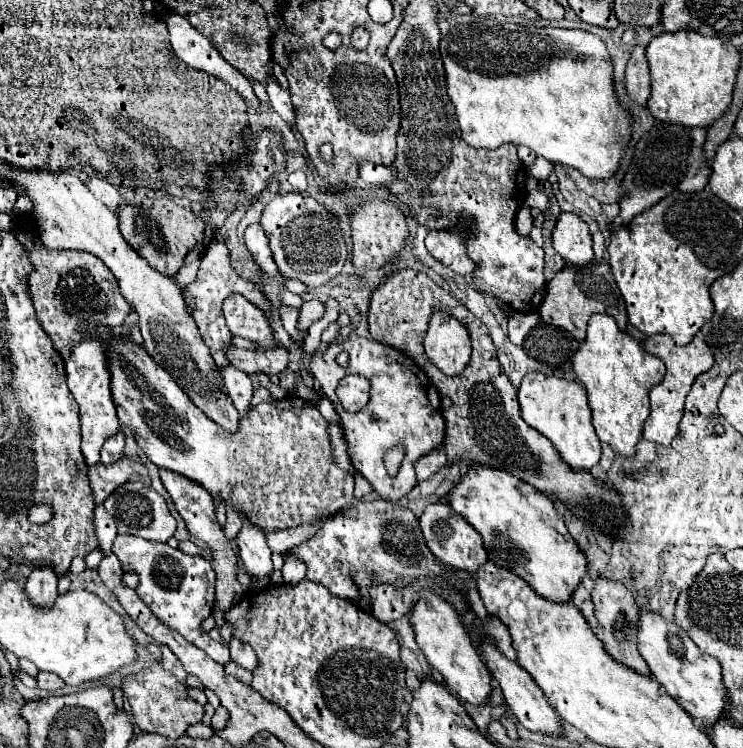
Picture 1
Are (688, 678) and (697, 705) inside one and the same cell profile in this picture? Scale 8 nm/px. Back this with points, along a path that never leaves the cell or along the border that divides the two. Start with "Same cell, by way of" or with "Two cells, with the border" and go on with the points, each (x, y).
Same cell, by way of (696, 686)

